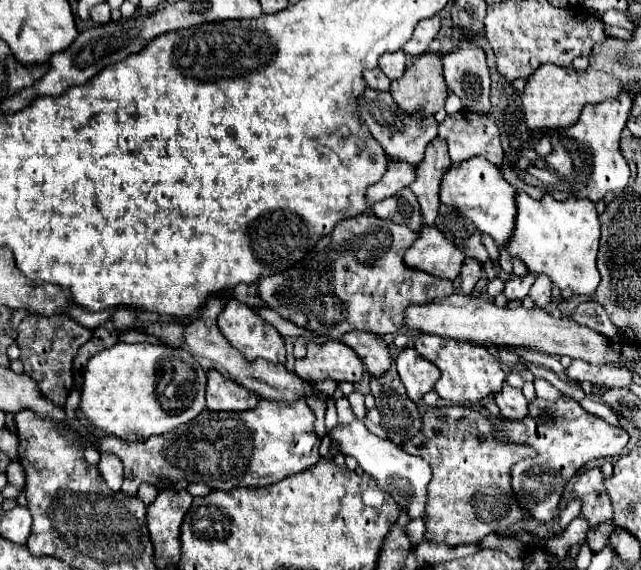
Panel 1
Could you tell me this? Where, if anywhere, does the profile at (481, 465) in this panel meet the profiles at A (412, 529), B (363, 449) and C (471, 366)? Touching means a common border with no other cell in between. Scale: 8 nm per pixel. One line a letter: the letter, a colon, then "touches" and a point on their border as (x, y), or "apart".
A: touches (425, 528)
B: touches (429, 479)
C: touches (464, 405)

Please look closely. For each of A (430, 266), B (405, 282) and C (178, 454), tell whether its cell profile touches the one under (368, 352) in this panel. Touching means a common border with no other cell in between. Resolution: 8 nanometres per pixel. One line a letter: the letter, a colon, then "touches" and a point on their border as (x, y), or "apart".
A: apart
B: touches (361, 330)
C: apart

